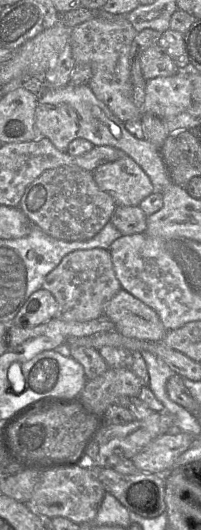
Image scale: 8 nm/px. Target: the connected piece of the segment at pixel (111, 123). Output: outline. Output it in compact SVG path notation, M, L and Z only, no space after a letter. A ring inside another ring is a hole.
M67 85L60 89L47 89L41 96L35 112L35 130L37 138L47 138L61 152L67 152L69 144L75 139L85 139L94 146L110 146L123 151L131 157L148 175L156 192L163 193L172 183L171 177L163 160L161 148L146 139L134 137L110 109L98 100L89 85Z

